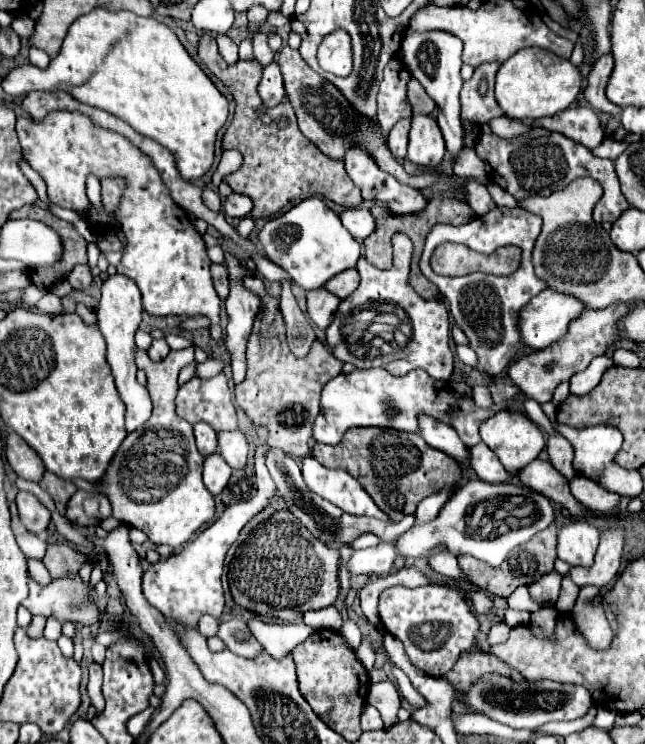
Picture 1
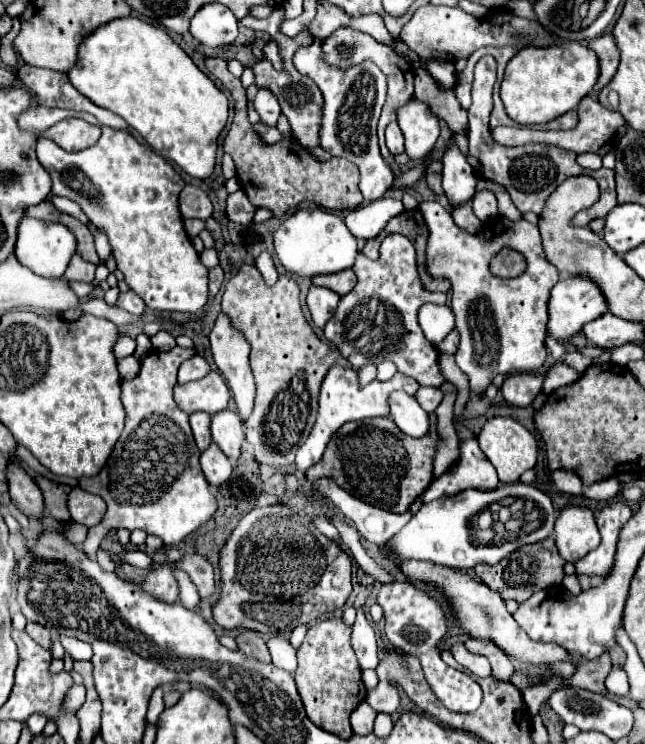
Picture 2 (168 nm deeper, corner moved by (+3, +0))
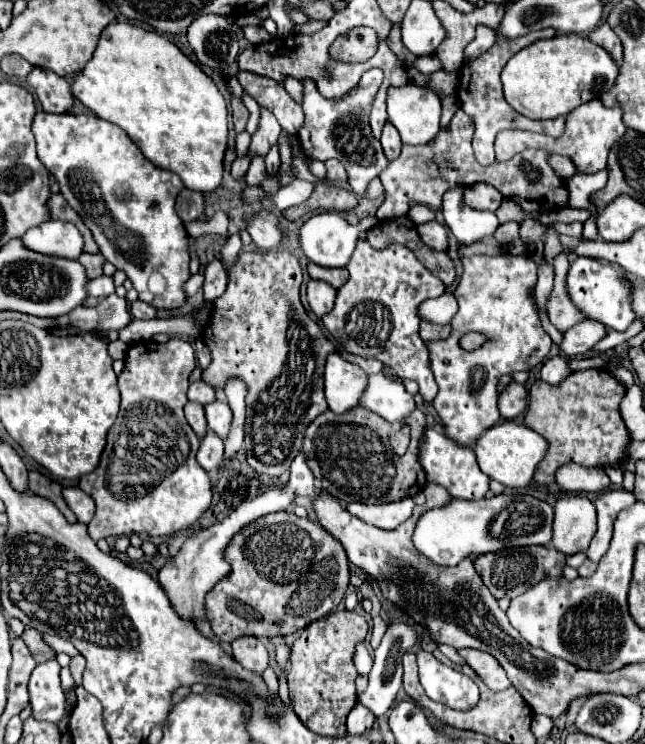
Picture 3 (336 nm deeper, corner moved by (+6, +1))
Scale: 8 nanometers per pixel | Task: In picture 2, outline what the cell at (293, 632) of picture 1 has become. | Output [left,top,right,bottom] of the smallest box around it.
[268,636,296,672]

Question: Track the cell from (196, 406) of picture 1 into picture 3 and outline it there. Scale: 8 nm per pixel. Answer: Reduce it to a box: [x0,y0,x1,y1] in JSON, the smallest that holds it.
[189,381,217,405]

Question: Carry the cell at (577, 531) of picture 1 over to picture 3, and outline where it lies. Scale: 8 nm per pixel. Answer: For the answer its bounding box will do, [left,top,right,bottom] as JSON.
[553,495,595,555]

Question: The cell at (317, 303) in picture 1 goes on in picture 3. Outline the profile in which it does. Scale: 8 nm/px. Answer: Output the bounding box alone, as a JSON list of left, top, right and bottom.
[307,281,335,319]

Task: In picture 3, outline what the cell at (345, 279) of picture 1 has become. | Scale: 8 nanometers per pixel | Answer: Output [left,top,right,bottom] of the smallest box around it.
[307,263,349,289]

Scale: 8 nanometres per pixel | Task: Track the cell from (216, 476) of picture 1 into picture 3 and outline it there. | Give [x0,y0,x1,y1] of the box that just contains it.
[197,433,225,473]

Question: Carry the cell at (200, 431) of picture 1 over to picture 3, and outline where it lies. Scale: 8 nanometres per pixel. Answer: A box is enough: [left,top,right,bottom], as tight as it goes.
[185,403,207,439]

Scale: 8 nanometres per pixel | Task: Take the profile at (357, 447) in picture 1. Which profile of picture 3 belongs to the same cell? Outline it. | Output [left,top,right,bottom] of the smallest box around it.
[303,407,427,503]

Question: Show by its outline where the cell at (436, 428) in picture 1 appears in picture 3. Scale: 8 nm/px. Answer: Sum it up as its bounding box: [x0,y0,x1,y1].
[363,373,415,423]

